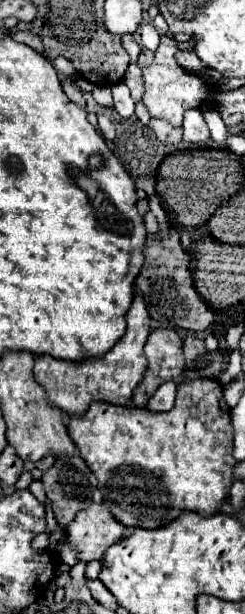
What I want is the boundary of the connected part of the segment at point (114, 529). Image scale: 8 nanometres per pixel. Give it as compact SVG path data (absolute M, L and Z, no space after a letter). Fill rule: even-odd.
M95 504L83 510L83 514L77 514L67 526L67 540L81 552L83 562L91 562L101 560L111 544L131 536L131 532L133 528L119 526L103 504Z

